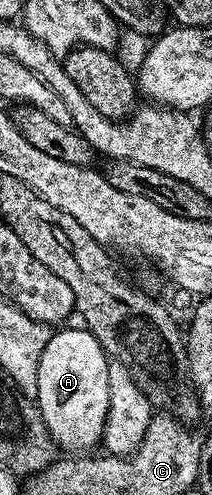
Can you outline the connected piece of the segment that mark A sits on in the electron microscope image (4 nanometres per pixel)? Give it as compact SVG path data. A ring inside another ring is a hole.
M86 328L79 330L59 330L48 337L43 344L41 360L37 368L37 380L33 387L34 397L47 425L54 445L63 452L91 452L103 440L103 425L109 412L109 365L108 355L102 346ZM73 422L79 422L79 434L71 430Z

